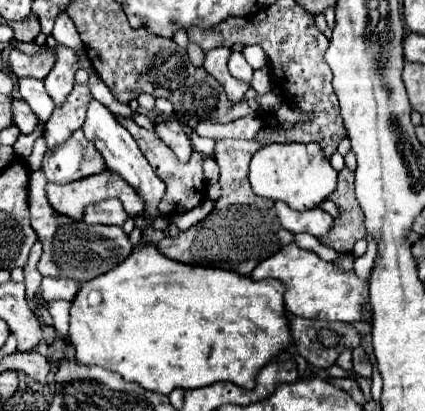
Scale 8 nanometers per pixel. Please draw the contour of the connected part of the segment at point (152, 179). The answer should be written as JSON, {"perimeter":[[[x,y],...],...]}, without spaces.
{"perimeter":[[[91,101],[89,109],[87,109],[87,119],[85,119],[81,129],[83,129],[85,137],[95,145],[95,149],[99,149],[99,153],[103,153],[103,159],[105,159],[107,167],[111,171],[119,173],[129,185],[133,185],[137,189],[137,193],[141,195],[141,199],[147,203],[145,213],[135,217],[135,225],[139,229],[147,229],[151,225],[153,217],[157,217],[157,203],[165,195],[165,183],[155,175],[155,171],[151,169],[147,159],[139,151],[137,141],[131,137],[131,133],[125,127],[121,127],[117,123],[117,119],[113,117],[113,113],[107,107],[103,107],[99,101]]]}

